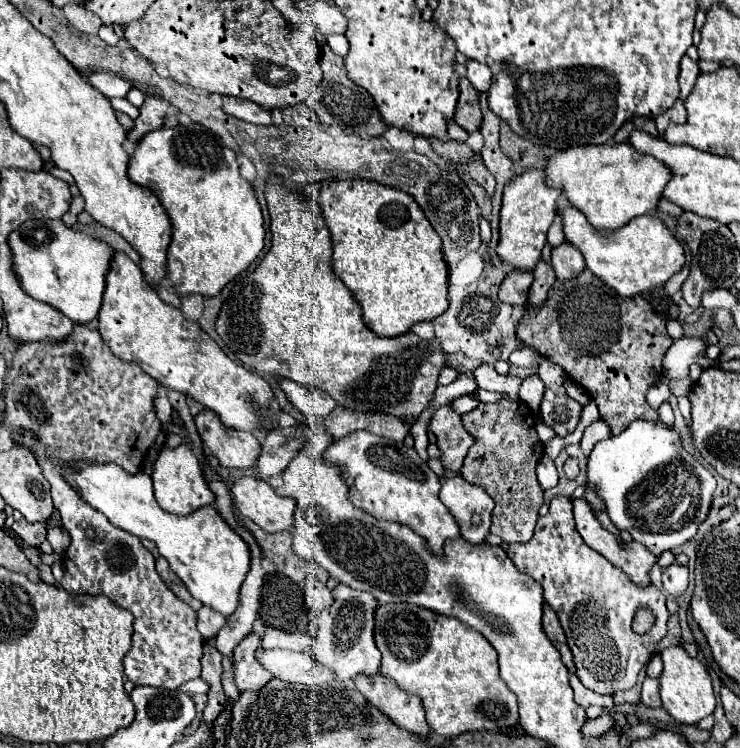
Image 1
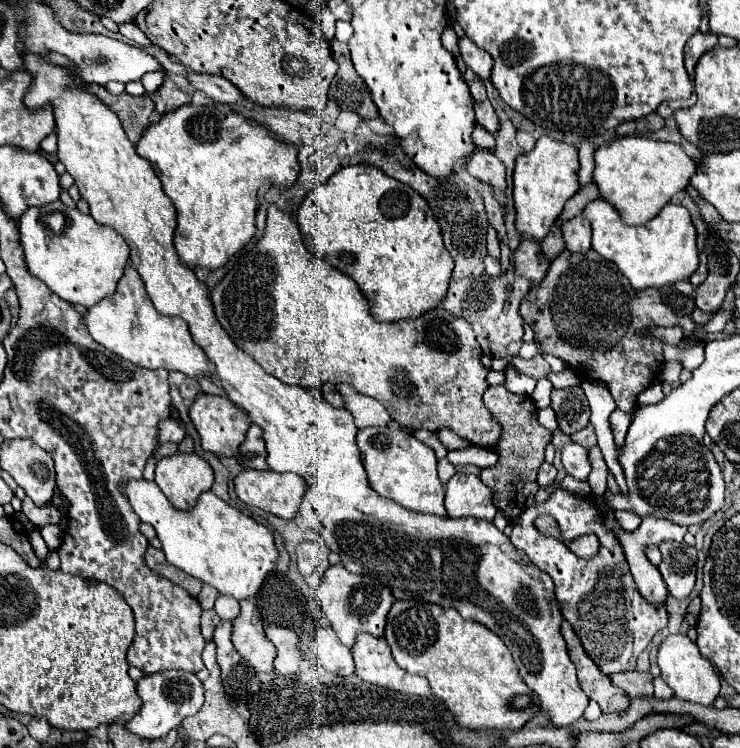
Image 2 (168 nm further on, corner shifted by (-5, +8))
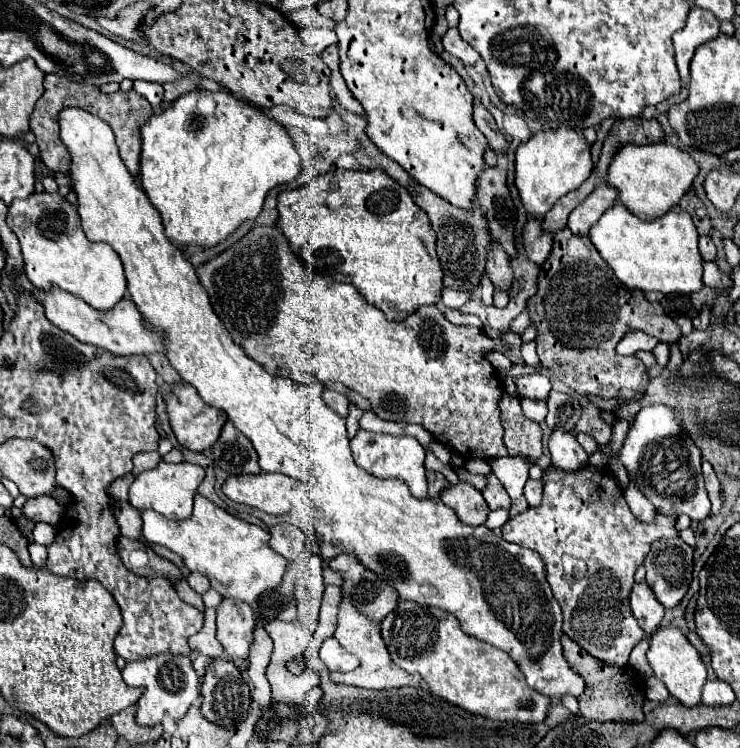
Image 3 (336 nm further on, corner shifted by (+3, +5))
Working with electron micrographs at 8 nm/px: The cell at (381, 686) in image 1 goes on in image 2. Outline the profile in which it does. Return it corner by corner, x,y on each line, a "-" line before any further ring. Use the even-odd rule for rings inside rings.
360,634
352,650
356,662
356,676
368,684
382,686
388,690
430,696
428,680
422,676
408,674
398,668
392,658
390,646
384,638
372,638
370,634

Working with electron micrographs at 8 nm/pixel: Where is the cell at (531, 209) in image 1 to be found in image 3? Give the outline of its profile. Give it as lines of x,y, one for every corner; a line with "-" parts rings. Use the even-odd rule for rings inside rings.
570,127
538,131
516,149
516,187
532,217
544,217
560,197
578,189
590,177
592,169
594,161
590,155
590,143

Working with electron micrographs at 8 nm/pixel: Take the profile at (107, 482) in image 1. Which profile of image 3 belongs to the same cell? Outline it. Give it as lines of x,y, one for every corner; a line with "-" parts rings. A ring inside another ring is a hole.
196,495
194,513
186,521
170,521
154,511
144,511
142,521
142,533
148,541
178,553
186,567
206,575
212,589
222,597
234,597
252,605
266,589
274,589
286,571
288,561
268,547
268,531
226,513
202,495

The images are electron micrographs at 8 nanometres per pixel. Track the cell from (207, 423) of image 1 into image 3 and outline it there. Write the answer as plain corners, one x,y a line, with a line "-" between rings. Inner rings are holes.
180,381
170,387
172,387
172,391
170,391
170,395
164,393
164,401
166,401
166,413
170,419
170,427
178,439
178,443
190,451
210,449
212,443
218,439
220,429
228,421
228,417
224,415
224,411
216,411
216,407
206,405
192,385

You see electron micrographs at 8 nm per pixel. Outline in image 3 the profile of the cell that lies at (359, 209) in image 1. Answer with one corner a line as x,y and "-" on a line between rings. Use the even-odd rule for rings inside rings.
334,167
298,189
282,191
278,195
278,227
288,239
292,253
300,257
310,271
324,277
334,275
340,283
352,283
388,321
404,321
418,307
440,301
442,267
436,257
436,239
428,217
412,201
410,193
380,169
346,171

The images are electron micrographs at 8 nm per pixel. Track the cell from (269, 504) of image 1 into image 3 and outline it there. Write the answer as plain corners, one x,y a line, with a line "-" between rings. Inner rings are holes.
258,473
258,475
232,475
222,485
226,497
236,503
246,503
260,511
282,515
290,511
288,493
296,481
282,473

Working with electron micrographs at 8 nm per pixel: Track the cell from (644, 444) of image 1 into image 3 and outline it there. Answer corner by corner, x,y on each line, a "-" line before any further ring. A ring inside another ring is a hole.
644,407
636,415
636,421
630,427
628,437
618,453
610,445
600,447
606,457
618,457
618,461
632,473
640,491
654,503
656,509
664,511
666,515
688,515
694,521
702,521
710,515
710,499
704,489
700,449
682,431
678,415
670,407

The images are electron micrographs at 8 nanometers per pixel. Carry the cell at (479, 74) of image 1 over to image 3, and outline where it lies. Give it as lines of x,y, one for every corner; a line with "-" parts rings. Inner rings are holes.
454,27
448,29
448,31
442,35
442,45
444,45
444,49
446,49
450,55
458,57
464,65
474,65
474,63
480,59
478,51
472,49
472,47
460,37
458,29
454,29

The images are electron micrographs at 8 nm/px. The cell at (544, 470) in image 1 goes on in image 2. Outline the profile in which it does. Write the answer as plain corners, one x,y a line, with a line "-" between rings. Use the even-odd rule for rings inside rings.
544,462
542,466
540,466
540,472
538,472
538,484
540,486
550,486
554,480
556,480
556,468
552,466
552,464
548,464
548,462

